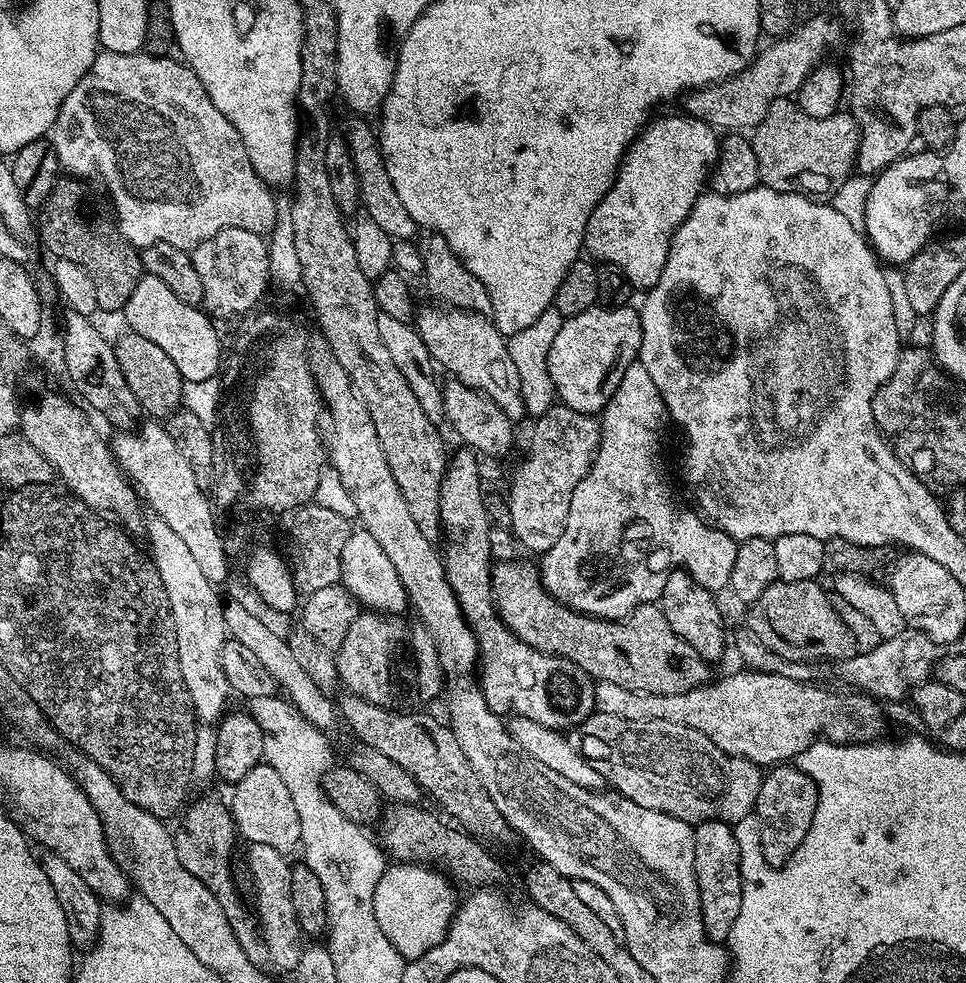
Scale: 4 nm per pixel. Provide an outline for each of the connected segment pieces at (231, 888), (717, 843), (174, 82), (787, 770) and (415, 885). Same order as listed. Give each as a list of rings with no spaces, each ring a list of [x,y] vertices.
[[[208,796],[194,800],[183,809],[179,817],[180,829],[175,829],[174,832],[178,858],[182,861],[182,866],[186,866],[186,870],[190,870],[190,874],[194,874],[194,878],[198,878],[198,882],[202,882],[210,890],[210,894],[218,898],[224,912],[235,914],[243,910],[244,904],[236,893],[235,882],[232,881],[234,825],[229,809],[225,805],[223,808],[218,801],[211,800]]]
[[[703,820],[701,824],[695,825],[694,870],[702,906],[702,926],[706,926],[708,937],[717,942],[727,941],[734,926],[734,918],[738,918],[738,910],[742,910],[744,885],[744,873],[740,870],[742,845],[732,828],[735,827],[726,820]]]
[[[141,50],[134,54],[97,51],[90,70],[86,70],[86,74],[82,74],[78,86],[74,86],[74,90],[70,90],[70,94],[66,94],[56,115],[56,120],[52,123],[50,139],[56,156],[60,160],[61,169],[72,178],[79,178],[85,182],[101,180],[104,183],[104,188],[108,191],[109,198],[112,199],[111,207],[114,209],[116,225],[119,226],[122,235],[137,250],[158,242],[168,242],[173,246],[191,250],[197,248],[206,238],[218,234],[218,230],[227,228],[241,228],[261,234],[270,233],[278,215],[278,205],[276,206],[276,200],[272,197],[273,189],[265,184],[262,178],[258,178],[254,166],[250,166],[250,158],[246,154],[246,146],[242,146],[242,138],[238,138],[238,130],[234,130],[234,126],[220,113],[218,106],[214,106],[214,102],[210,102],[202,82],[198,82],[198,78],[187,64],[179,59],[176,60],[171,60],[168,56],[151,56],[148,50]]]
[[[784,762],[773,767],[772,772],[760,781],[754,809],[755,819],[760,819],[760,845],[758,851],[769,868],[781,868],[798,850],[808,832],[818,806],[816,783],[799,766]]]
[[[396,862],[393,865],[393,868],[392,865],[385,867],[374,890],[374,918],[378,918],[378,926],[382,926],[382,934],[390,938],[394,950],[398,950],[398,954],[409,961],[426,954],[426,950],[442,942],[442,938],[448,933],[448,924],[457,910],[458,895],[452,889],[453,881],[435,867],[425,866],[420,862]]]

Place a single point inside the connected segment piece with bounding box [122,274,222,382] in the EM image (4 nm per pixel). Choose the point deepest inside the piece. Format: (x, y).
(185, 331)

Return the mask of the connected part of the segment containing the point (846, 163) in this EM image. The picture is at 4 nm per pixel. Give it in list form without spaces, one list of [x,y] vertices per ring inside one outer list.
[[[795,99],[775,100],[766,110],[766,118],[758,122],[750,139],[754,146],[754,158],[758,158],[760,184],[779,192],[799,192],[802,196],[828,198],[853,175],[856,151],[860,145],[860,127],[851,111],[837,110],[826,118],[812,118],[804,113]]]

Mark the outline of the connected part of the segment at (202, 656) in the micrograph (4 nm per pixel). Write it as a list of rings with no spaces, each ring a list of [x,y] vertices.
[[[155,514],[146,520],[146,537],[152,565],[158,570],[158,578],[162,578],[162,586],[166,590],[166,598],[170,602],[170,610],[174,618],[174,630],[178,638],[178,666],[182,670],[182,682],[186,682],[186,690],[190,694],[192,711],[201,721],[208,719],[223,706],[230,697],[230,689],[226,682],[226,674],[222,674],[222,658],[220,651],[226,639],[224,627],[224,604],[217,589],[202,574],[198,561],[190,554],[190,550],[178,538],[166,522]]]

